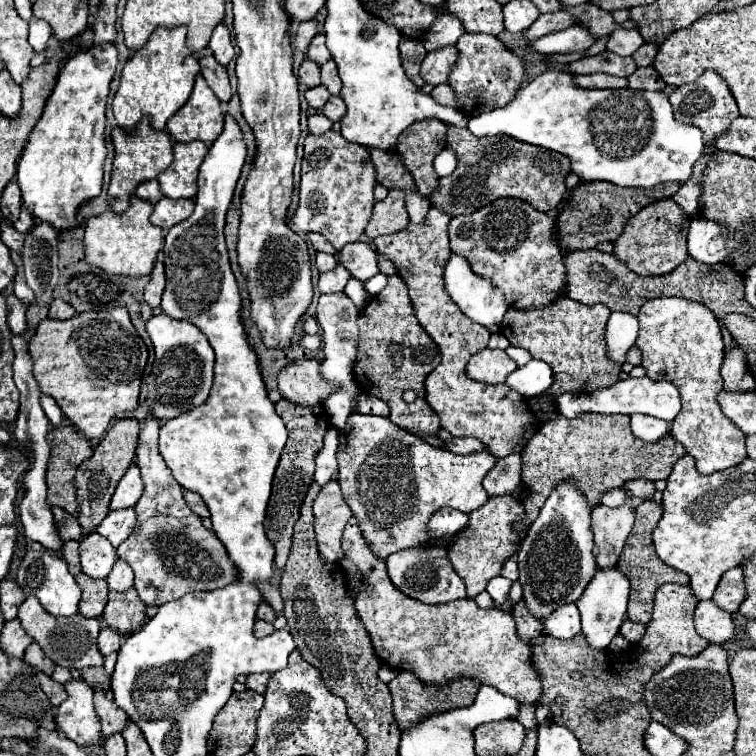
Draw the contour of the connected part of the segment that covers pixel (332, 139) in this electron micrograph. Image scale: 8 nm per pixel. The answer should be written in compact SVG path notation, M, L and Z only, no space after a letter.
M337 131L325 135L305 137L305 157L301 167L301 189L299 207L293 217L295 225L303 233L321 233L331 245L347 245L357 241L373 211L373 189L375 189L375 167L365 147L347 141Z

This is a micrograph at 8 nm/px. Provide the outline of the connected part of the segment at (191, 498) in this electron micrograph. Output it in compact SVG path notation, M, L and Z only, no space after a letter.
M185 491L185 501L187 501L187 505L191 507L191 511L193 511L195 515L199 515L201 519L209 517L209 509L207 509L207 505L203 503L203 499L201 499L197 493Z

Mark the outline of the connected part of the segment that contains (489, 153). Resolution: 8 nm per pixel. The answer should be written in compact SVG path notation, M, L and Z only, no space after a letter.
M447 127L447 147L455 151L457 167L453 175L439 179L439 189L431 193L431 207L443 213L469 215L499 197L517 197L539 211L553 211L565 197L565 177L571 173L569 159L561 153L527 145L509 135L475 137L467 129Z

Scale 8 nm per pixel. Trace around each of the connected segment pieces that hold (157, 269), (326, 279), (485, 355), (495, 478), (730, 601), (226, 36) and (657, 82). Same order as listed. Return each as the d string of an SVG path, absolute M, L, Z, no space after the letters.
M157 261L155 267L153 267L153 273L151 273L151 281L147 283L145 287L145 301L151 309L159 307L161 303L161 295L163 295L163 289L165 289L165 273L163 273L163 263Z
M337 265L335 269L321 273L319 289L321 289L321 293L337 293L337 291L343 291L343 287L347 285L349 279L351 279L351 275L347 273L347 269L343 265Z
M483 349L475 353L467 363L467 375L473 381L487 383L487 385L499 385L505 383L507 375L517 369L515 361L507 357L505 351L499 349Z
M513 453L503 457L495 469L491 469L483 479L483 489L495 495L511 495L521 483L521 455Z
M733 567L721 577L721 581L715 589L713 601L715 601L715 605L721 605L723 611L735 613L739 609L739 605L743 603L743 599L745 599L743 571L741 571L741 567Z
M219 23L215 29L213 29L213 35L211 35L211 41L209 41L209 49L213 51L215 59L221 63L221 65L227 65L235 51L233 51L233 45L231 45L231 33L229 33L229 27L225 23Z
M639 67L631 77L629 77L629 87L631 89L662 90L665 87L663 77L657 75L657 71L649 67Z

